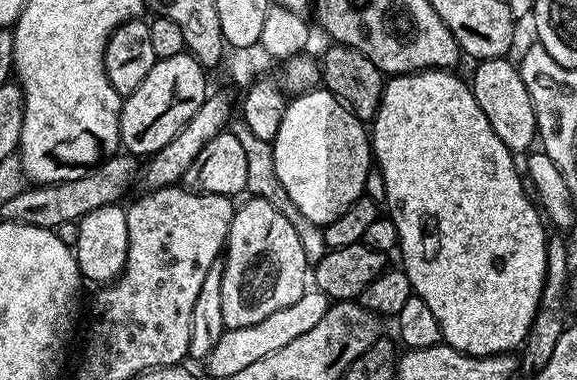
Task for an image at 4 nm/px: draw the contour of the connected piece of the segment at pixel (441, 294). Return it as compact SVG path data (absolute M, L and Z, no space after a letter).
M450 69L418 70L415 74L396 74L388 77L383 83L381 104L369 123L369 137L374 165L385 180L387 193L385 210L393 220L393 224L397 224L399 233L397 250L398 253L403 253L401 268L409 276L414 297L425 300L425 304L429 304L429 308L433 311L433 316L437 316L437 324L443 333L442 341L452 346L454 350L459 350L463 354L472 354L478 358L518 351L527 341L527 334L531 330L535 314L543 300L549 230L545 225L540 207L532 199L532 203L527 199L528 187L525 185L520 167L519 170L515 167L516 155L512 154L509 148L505 148L497 132L489 128L489 120L485 120L485 112L481 112L481 104L477 104L470 85L464 79L462 82Z

